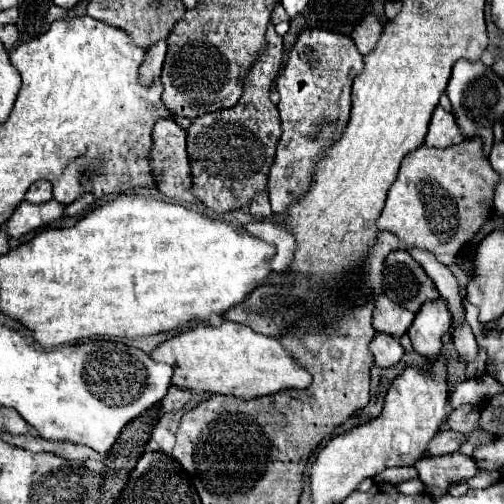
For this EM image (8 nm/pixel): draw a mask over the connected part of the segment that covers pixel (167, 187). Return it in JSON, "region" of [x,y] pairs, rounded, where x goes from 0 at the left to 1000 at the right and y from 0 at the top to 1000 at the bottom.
{"region":[[[313,236],[302,256],[302,300],[298,300],[298,331],[302,331],[302,351],[329,391],[357,399],[357,403],[385,403],[401,407],[393,391],[381,383],[381,339],[373,323],[373,304],[369,304],[369,260],[341,236]]]}

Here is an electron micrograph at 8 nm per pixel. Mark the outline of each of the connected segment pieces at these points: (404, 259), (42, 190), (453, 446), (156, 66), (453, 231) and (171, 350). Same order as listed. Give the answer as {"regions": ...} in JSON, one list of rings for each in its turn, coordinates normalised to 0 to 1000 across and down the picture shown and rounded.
{"regions":[[[[806,494],[770,502],[758,554],[762,585],[817,621],[829,621],[841,597],[869,593],[861,558],[853,558],[845,538],[817,514]]],[[[71,359],[48,391],[56,403],[91,403],[103,395],[103,363],[99,359]]],[[[893,851],[869,855],[861,875],[853,875],[853,891],[845,895],[849,903],[889,903],[889,899],[905,899],[913,879],[921,879],[921,863],[917,859],[901,859]]],[[[313,81],[302,97],[294,97],[282,125],[282,141],[278,141],[282,169],[302,169],[317,153],[325,113],[329,113],[329,81]]],[[[940,272],[933,280],[917,280],[913,288],[897,288],[885,296],[853,296],[845,288],[833,288],[829,296],[813,300],[794,331],[790,355],[770,379],[766,407],[758,415],[758,427],[750,435],[754,458],[782,462],[806,490],[829,490],[845,494],[865,506],[865,514],[881,526],[897,526],[909,498],[921,482],[929,482],[948,454],[960,446],[960,438],[972,431],[980,411],[980,375],[992,363],[992,347],[976,335],[968,312],[956,304],[956,276]]],[[[444,637],[437,649],[389,645],[365,661],[345,665],[337,677],[317,681],[298,708],[341,724],[341,764],[381,780],[433,780],[472,792],[504,792],[560,772],[607,772],[615,740],[599,732],[548,677],[504,661],[496,649]]]]}

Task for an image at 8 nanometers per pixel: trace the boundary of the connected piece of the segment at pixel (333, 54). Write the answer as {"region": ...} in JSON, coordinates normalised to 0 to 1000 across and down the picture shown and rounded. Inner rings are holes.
{"region":[[[603,58],[591,69],[563,145],[548,161],[556,185],[552,220],[560,272],[532,347],[532,387],[544,427],[563,423],[587,391],[599,391],[611,379],[619,355],[615,343],[623,339],[631,312],[683,264],[698,208],[698,157],[718,141],[718,133],[718,109],[694,73],[647,58]]]}

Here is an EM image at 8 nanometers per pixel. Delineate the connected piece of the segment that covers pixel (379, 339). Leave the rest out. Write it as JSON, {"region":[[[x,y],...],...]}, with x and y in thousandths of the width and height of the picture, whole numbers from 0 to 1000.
{"region":[[[746,661],[734,681],[734,700],[742,704],[742,720],[750,728],[778,728],[794,716],[802,692],[786,669],[766,661]]]}

